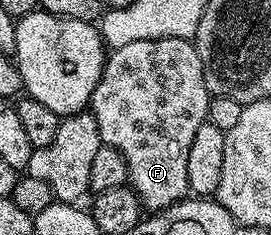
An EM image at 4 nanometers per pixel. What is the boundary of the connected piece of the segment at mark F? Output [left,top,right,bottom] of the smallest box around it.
[89,37,211,212]

